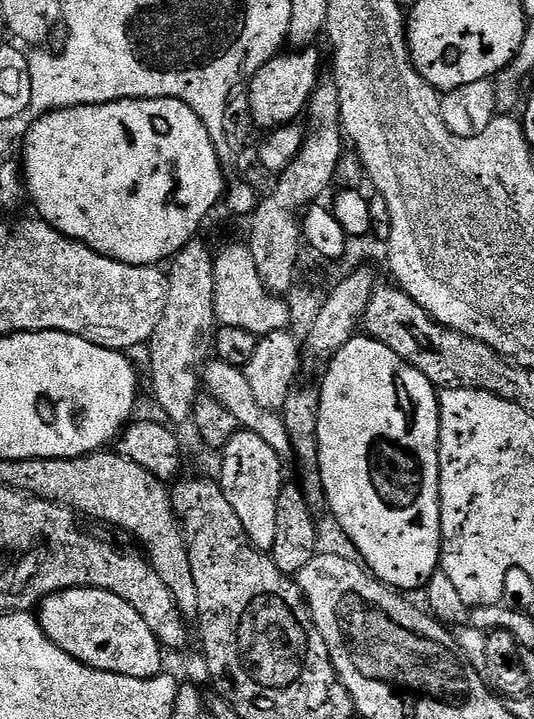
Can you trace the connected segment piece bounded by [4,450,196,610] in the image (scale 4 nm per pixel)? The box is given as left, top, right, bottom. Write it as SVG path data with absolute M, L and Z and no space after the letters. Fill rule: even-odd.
M101 450L87 456L75 456L73 460L20 460L20 468L16 468L16 472L12 472L12 468L4 468L4 480L12 480L12 489L21 494L37 500L47 500L48 503L71 510L81 517L89 516L92 520L101 520L104 524L113 524L114 527L129 532L145 548L143 551L148 563L156 571L158 578L172 591L177 605L184 610L195 609L196 591L187 566L188 549L182 541L182 532L174 515L169 489L142 466L115 451Z

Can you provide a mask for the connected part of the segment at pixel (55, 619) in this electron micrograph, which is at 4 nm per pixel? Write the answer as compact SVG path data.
M69 586L54 592L40 601L38 619L46 638L79 664L126 678L149 680L151 676L161 675L164 660L160 657L160 641L121 596L105 588Z

